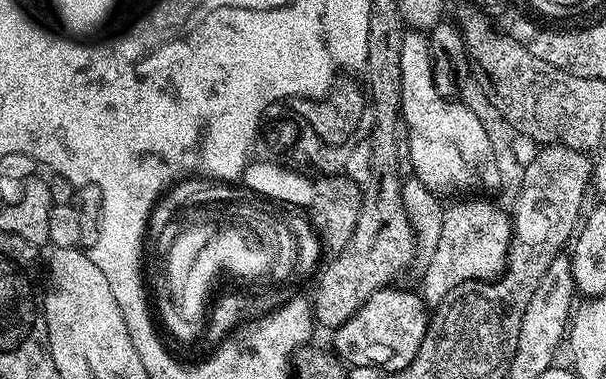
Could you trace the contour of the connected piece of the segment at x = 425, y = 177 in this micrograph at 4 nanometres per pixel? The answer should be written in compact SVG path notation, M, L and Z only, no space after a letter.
M411 31L403 38L403 54L401 55L401 107L406 108L407 120L411 123L412 152L409 163L422 185L426 185L430 193L459 193L455 195L471 195L474 189L483 189L494 181L500 180L498 169L494 163L494 155L490 145L490 135L482 126L481 119L473 113L470 106L459 99L448 99L437 93L434 77L431 74L431 55L428 49L428 38L422 32Z

